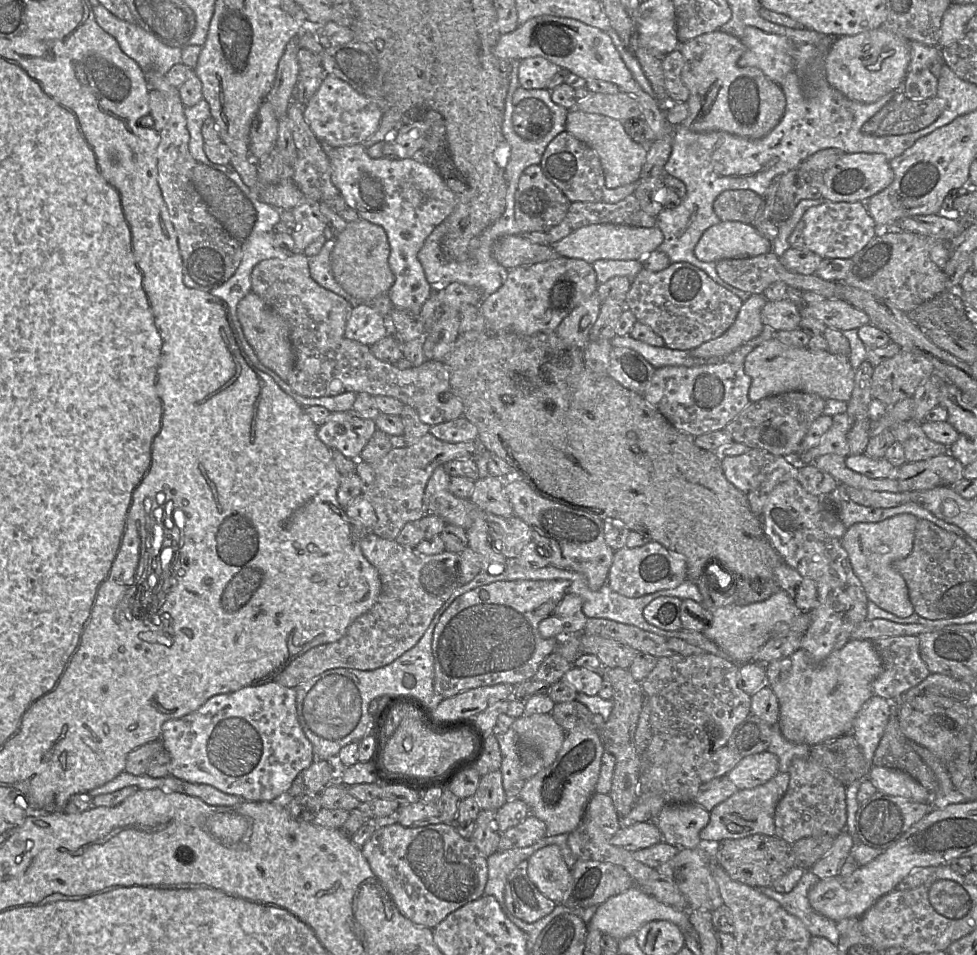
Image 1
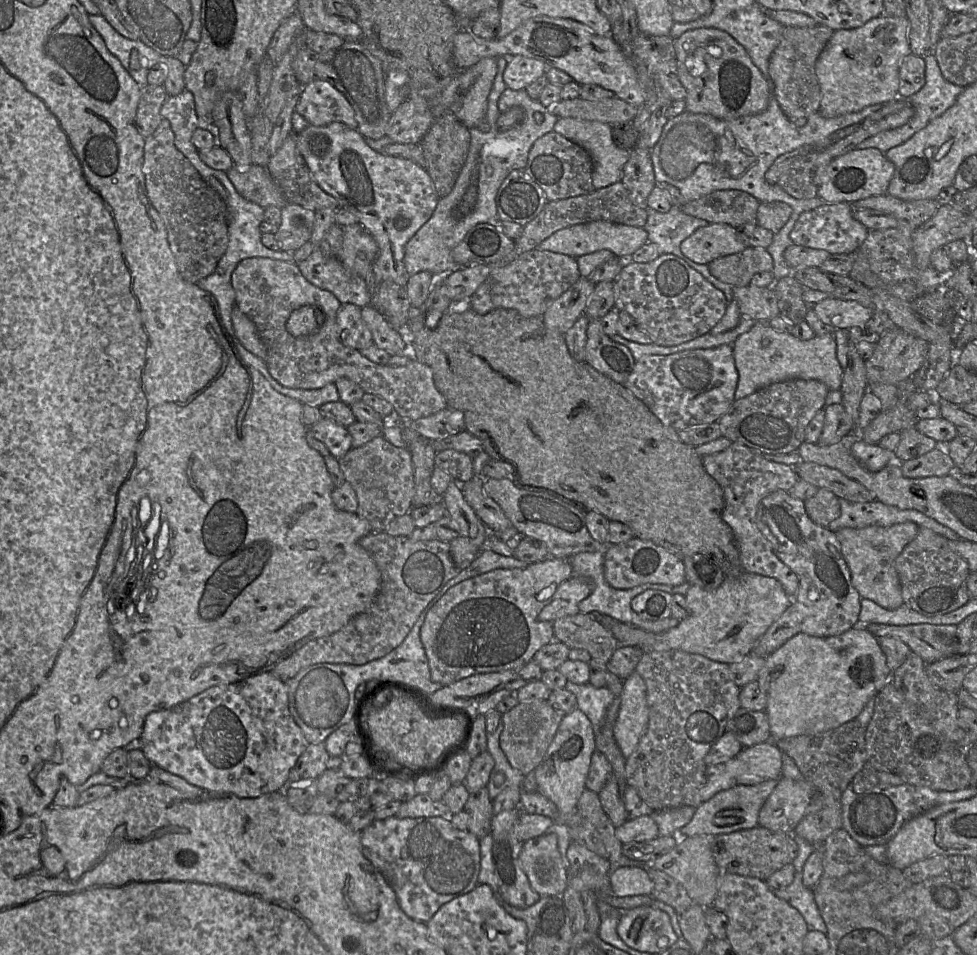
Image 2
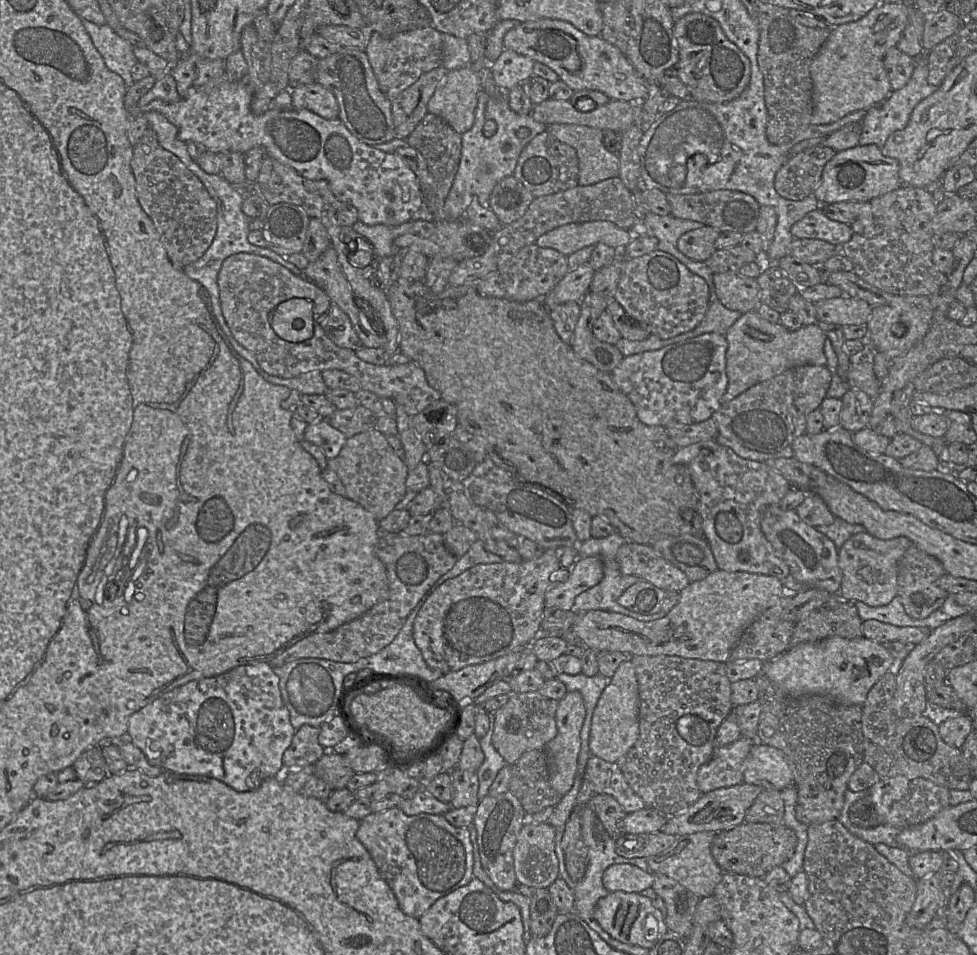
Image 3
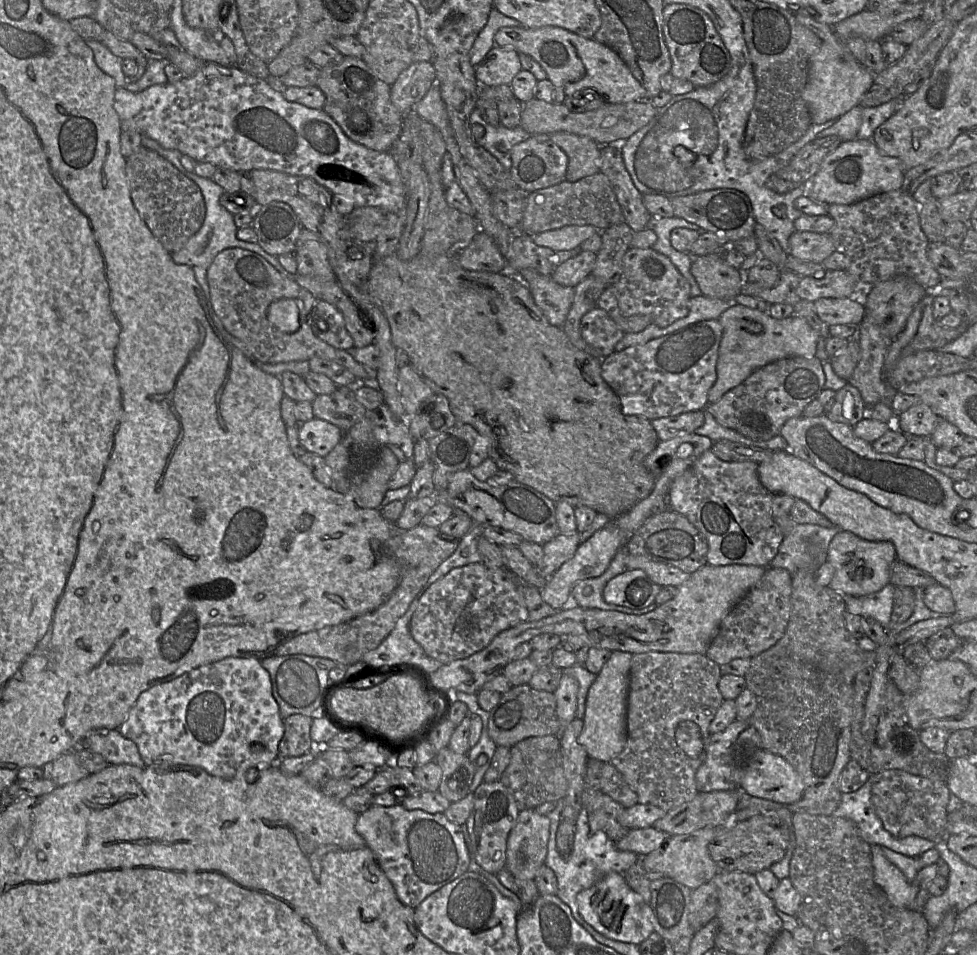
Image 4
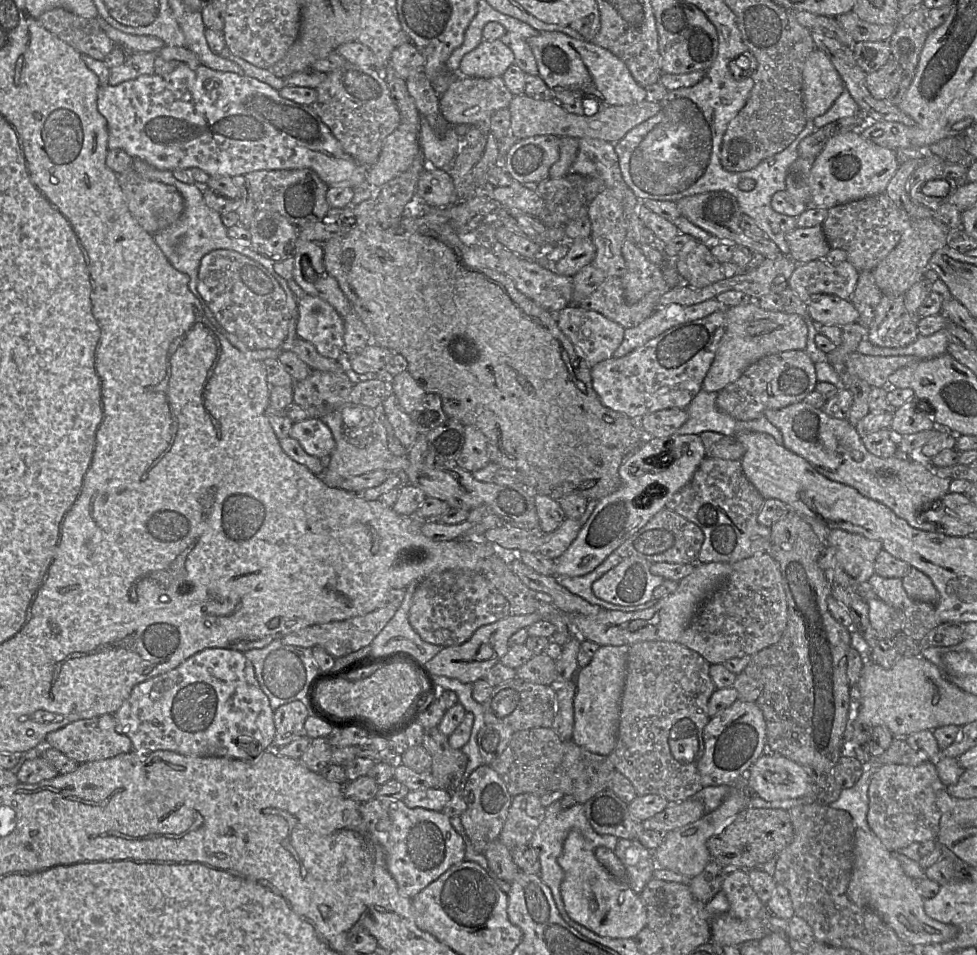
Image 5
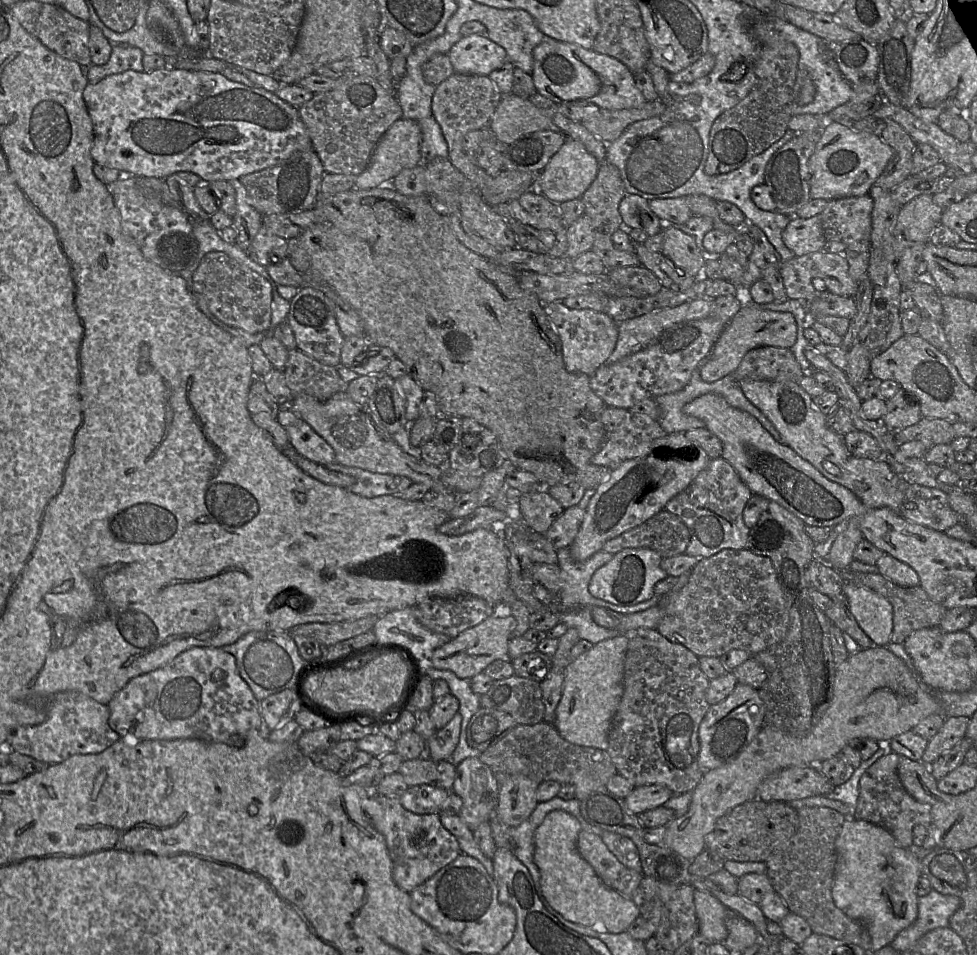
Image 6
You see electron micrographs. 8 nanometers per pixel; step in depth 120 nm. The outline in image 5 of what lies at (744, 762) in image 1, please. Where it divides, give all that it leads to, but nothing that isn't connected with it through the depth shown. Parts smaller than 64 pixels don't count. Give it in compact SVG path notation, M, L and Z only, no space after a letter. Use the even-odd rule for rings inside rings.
M764 753L744 773L747 786L765 801L802 798L812 791L812 777L786 757Z

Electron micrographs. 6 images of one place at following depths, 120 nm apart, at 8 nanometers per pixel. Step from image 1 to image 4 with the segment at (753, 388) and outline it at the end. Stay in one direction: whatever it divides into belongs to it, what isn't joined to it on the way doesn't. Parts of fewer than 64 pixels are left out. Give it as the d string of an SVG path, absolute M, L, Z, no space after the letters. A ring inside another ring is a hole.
M734 303L718 321L722 335L716 363L717 377L708 392L709 404L717 402L728 391L748 378L752 372L769 363L794 356L816 357L819 334L802 317L775 319L766 312Z

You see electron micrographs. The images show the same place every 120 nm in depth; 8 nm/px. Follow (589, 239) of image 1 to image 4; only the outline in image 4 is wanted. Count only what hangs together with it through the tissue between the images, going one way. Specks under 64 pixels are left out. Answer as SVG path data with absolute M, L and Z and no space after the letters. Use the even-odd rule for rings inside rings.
M570 225L530 237L538 246L559 252L578 249L583 242L598 233L600 230L591 225Z

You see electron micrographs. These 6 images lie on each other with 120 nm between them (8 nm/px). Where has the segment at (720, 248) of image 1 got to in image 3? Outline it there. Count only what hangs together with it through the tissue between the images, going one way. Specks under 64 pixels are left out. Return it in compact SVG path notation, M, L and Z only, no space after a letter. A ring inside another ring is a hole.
M710 226L691 230L680 236L677 247L688 258L704 262L716 251L715 241L720 233Z

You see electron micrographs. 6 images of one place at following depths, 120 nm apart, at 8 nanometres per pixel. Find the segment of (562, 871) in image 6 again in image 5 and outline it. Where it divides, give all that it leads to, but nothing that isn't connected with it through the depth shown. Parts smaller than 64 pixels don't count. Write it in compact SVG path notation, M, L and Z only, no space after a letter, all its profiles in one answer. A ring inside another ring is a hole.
M571 830L564 841L558 863L564 871L560 891L565 910L571 919L600 936L634 938L647 926L645 905L626 881L615 878L598 862L594 849L577 830Z

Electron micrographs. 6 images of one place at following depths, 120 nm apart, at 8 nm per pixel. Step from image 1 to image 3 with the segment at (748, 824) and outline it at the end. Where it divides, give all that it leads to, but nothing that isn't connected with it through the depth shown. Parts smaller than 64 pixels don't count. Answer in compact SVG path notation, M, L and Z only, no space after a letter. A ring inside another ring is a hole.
M742 782L701 794L698 800L685 811L668 817L660 832L679 837L703 831L717 833L738 826L745 822L747 810L763 790L760 786Z

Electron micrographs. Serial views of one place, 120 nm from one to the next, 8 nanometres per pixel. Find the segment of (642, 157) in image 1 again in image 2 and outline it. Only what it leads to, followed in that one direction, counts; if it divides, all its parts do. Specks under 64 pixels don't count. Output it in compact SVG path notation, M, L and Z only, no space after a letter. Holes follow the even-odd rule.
M559 118L553 131L584 148L593 161L592 183L595 189L600 189L622 182L624 166L629 160L630 150L617 147L611 135L612 126L598 121L576 118Z

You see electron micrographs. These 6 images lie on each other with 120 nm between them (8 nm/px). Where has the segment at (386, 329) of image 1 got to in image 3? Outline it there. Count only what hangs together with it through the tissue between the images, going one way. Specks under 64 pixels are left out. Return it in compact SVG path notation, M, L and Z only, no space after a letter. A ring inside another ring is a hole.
M331 304L329 310L319 318L319 324L337 346L353 351L363 346L348 315L337 305Z

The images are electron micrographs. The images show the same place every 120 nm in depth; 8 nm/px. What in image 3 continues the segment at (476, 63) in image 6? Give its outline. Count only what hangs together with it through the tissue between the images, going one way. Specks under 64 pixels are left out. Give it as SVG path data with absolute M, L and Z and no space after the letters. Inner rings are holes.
M504 49L500 56L490 64L493 79L503 91L524 84L533 76L535 60L513 50Z

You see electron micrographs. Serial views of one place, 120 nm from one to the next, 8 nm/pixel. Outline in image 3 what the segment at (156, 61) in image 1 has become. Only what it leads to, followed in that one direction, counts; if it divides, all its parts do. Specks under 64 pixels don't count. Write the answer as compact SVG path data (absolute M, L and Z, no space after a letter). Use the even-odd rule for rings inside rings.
M88 20L82 22L107 68L118 74L128 88L133 86L135 82L131 70L138 63L133 53L134 46L119 37L108 24L97 25Z

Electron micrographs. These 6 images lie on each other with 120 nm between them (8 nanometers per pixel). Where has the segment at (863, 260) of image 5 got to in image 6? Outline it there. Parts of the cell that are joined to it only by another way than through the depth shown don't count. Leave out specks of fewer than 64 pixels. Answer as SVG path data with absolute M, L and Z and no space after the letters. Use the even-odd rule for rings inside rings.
M870 195L830 200L820 214L827 241L844 243L848 249L870 251L874 199Z

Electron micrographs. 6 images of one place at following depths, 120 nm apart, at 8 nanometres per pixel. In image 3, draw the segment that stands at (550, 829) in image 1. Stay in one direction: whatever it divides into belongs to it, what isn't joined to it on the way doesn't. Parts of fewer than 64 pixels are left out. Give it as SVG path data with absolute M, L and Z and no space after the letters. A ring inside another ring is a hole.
M568 691L565 697L558 701L555 715L557 734L544 750L548 758L550 785L562 797L570 791L574 784L581 746L580 731L585 716L584 701L578 691Z

